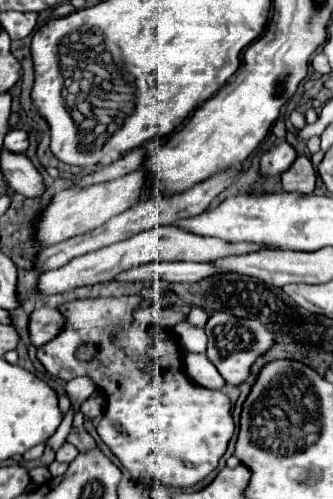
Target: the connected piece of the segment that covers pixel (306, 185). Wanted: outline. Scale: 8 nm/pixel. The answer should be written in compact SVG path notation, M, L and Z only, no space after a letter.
M298 156L296 162L282 174L282 186L284 192L312 194L316 188L316 172L310 158Z

